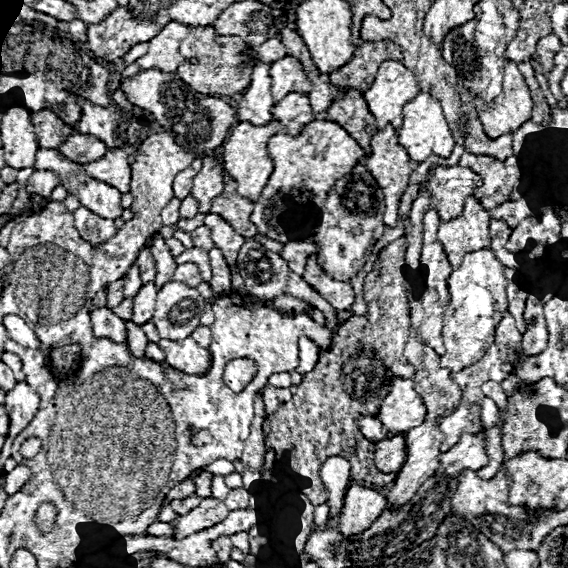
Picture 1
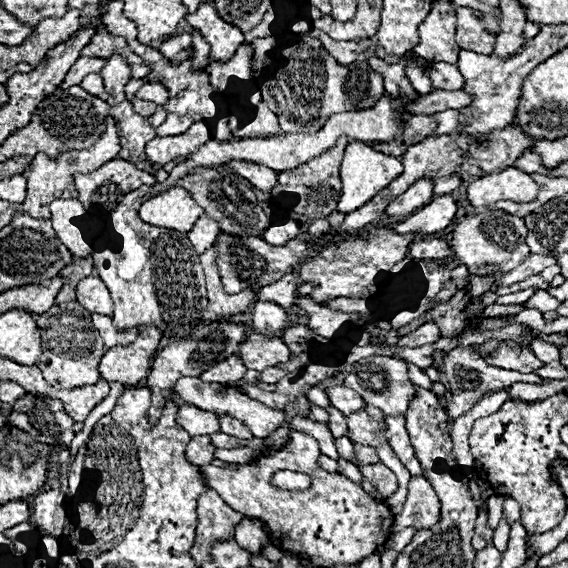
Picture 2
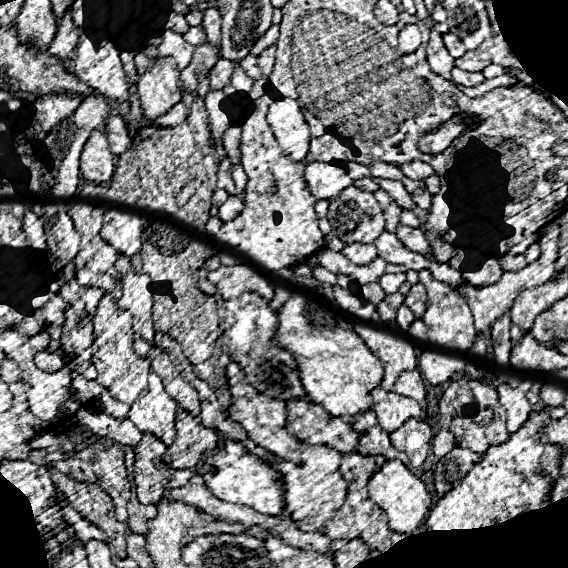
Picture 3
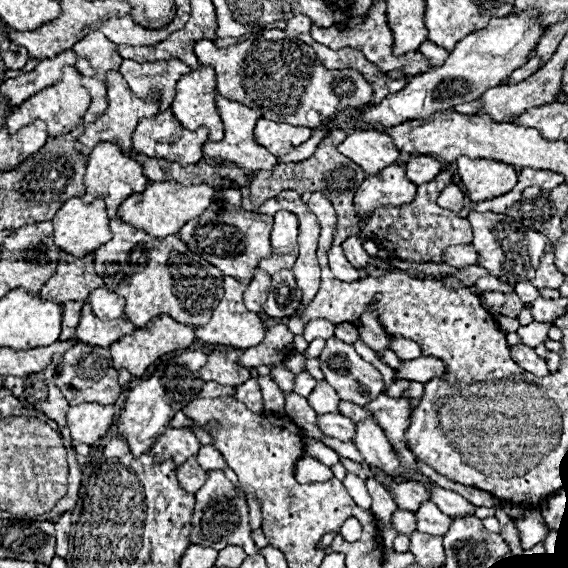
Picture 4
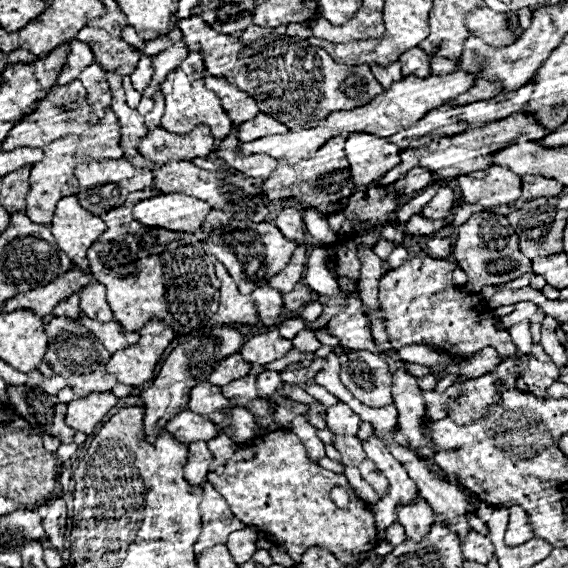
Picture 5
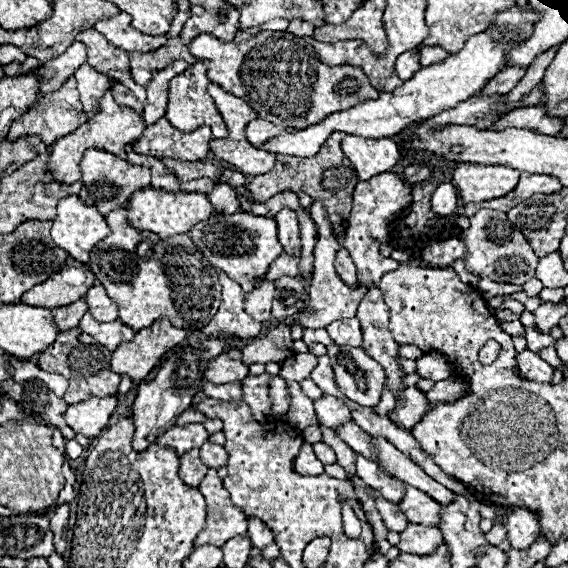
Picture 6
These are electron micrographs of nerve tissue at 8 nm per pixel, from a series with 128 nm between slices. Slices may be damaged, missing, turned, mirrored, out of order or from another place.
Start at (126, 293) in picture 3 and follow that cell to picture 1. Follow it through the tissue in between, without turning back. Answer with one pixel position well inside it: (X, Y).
(433, 315)

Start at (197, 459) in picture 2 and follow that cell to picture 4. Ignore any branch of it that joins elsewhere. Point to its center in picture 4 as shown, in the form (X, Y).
(191, 476)

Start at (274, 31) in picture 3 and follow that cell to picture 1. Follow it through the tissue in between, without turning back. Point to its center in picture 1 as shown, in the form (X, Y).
(181, 507)

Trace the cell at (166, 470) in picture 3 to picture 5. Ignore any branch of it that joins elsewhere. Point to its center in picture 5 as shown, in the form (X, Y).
(54, 177)

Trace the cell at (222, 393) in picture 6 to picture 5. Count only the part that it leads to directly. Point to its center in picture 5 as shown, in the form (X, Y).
(239, 391)

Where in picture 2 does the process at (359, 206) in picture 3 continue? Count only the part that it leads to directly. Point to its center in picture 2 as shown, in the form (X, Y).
(383, 382)

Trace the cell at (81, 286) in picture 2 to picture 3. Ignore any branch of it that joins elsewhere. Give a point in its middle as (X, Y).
(391, 409)

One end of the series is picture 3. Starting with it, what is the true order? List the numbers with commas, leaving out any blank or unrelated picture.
3, 1, 4, 6, 5, 2

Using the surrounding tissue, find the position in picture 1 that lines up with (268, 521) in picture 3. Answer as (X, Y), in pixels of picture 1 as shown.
(433, 89)

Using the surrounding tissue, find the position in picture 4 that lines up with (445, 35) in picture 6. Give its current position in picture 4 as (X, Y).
(445, 35)

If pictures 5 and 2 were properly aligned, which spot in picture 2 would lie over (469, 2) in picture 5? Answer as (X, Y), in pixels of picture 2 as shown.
(467, 6)

